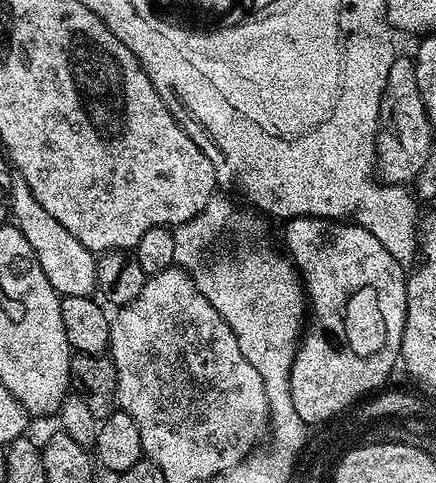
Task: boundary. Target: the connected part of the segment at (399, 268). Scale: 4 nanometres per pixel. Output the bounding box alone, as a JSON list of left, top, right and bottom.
[284,217,407,427]

